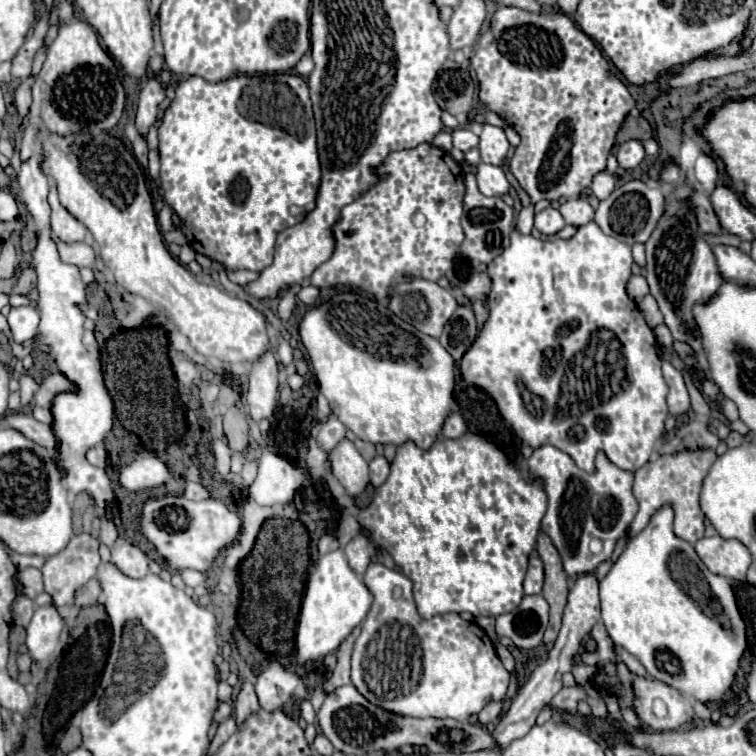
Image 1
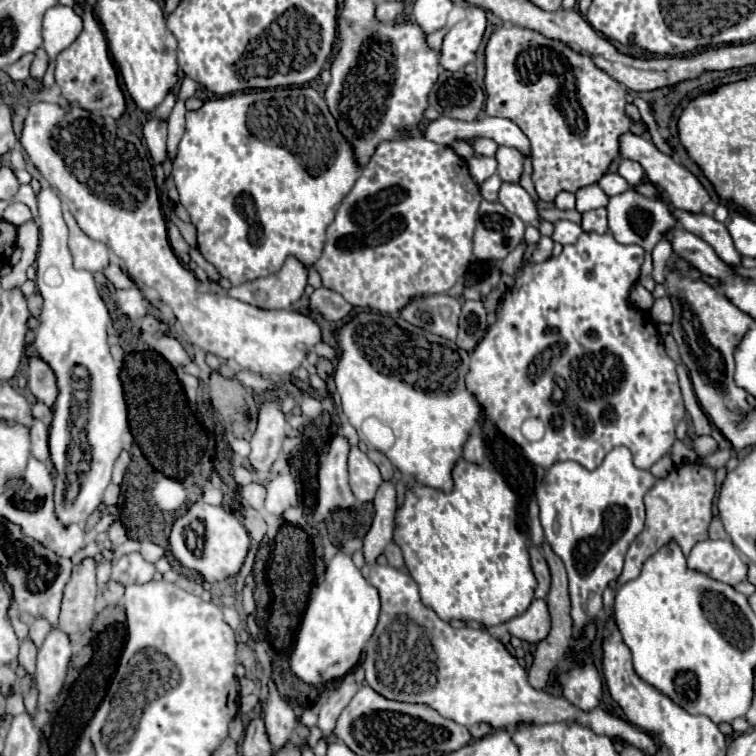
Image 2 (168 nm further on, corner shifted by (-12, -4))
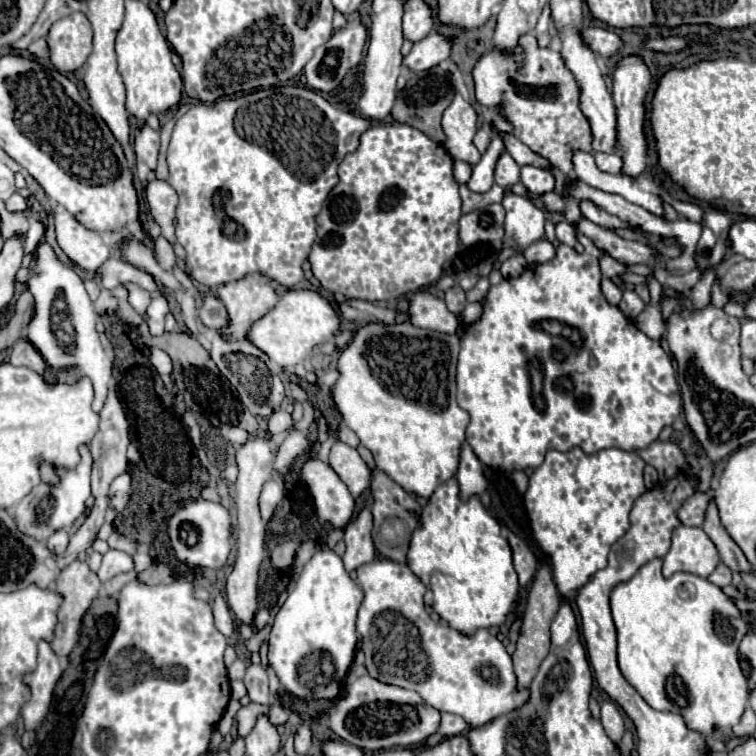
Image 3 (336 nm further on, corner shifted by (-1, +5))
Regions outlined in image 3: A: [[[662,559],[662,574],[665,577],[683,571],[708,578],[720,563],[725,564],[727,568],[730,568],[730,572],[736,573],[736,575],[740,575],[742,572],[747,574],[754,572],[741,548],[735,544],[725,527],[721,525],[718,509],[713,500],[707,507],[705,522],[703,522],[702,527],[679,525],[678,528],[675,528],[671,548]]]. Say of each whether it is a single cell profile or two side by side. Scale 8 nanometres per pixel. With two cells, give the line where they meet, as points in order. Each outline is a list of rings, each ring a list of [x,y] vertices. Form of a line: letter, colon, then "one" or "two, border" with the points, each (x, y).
A: two, border (702, 527), (716, 547), (722, 562)

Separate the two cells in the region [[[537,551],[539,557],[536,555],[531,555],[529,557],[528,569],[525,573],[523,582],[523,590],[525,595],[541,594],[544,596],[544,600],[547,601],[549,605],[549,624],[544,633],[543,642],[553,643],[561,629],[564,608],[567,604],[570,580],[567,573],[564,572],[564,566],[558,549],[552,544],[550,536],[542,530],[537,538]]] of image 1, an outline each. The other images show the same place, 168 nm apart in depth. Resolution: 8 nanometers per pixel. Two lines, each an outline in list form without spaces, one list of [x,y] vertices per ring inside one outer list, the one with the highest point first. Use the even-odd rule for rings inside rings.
[[[542,530],[537,538],[537,551],[545,571],[541,595],[544,596],[544,600],[549,605],[549,624],[544,633],[543,642],[553,643],[561,629],[570,580],[567,573],[564,572],[558,549],[552,544],[550,536]]]
[[[536,555],[529,557],[529,564],[525,579],[523,582],[523,590],[525,595],[537,595],[542,593],[545,580],[545,571],[542,560]]]

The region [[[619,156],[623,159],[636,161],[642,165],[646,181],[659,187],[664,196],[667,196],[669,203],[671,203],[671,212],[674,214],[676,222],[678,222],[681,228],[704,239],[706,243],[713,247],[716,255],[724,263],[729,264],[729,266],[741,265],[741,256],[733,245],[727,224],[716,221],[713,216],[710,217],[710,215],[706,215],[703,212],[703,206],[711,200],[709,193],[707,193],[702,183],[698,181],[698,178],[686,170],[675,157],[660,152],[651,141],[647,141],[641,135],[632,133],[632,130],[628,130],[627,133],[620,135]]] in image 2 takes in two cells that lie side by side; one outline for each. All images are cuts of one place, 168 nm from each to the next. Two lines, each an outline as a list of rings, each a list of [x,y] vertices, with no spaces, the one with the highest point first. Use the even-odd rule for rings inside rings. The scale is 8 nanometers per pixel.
[[[628,130],[627,133],[620,135],[619,156],[623,159],[640,163],[642,169],[644,169],[646,181],[659,187],[664,196],[667,196],[671,206],[677,209],[684,210],[684,212],[701,213],[705,203],[711,200],[709,193],[707,193],[702,183],[698,181],[698,178],[686,170],[675,157],[660,152],[651,141],[647,141],[641,135],[632,133],[632,130]]]
[[[671,206],[671,212],[681,228],[697,237],[701,237],[713,247],[721,261],[729,266],[740,266],[741,256],[733,245],[727,224],[716,221],[714,217],[701,213],[684,212]]]

